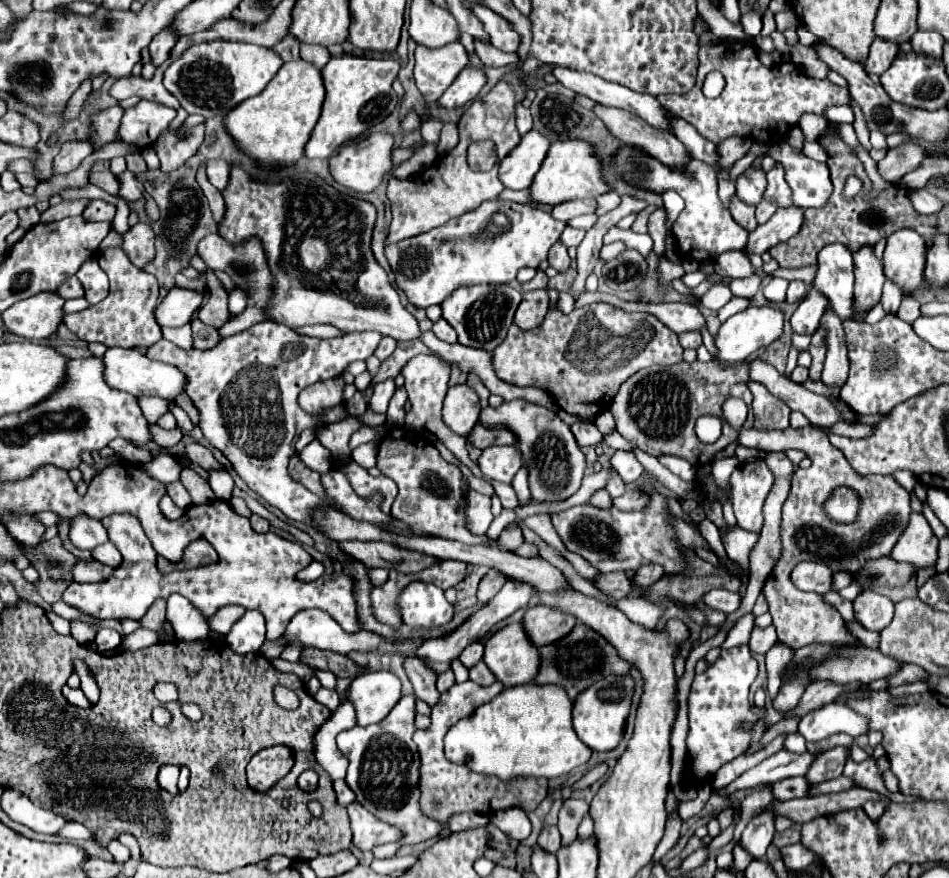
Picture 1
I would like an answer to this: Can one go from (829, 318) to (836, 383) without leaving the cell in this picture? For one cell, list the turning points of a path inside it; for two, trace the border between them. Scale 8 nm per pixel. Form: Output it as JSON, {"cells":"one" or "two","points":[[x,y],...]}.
{"cells":"one","points":[[835,351]]}

